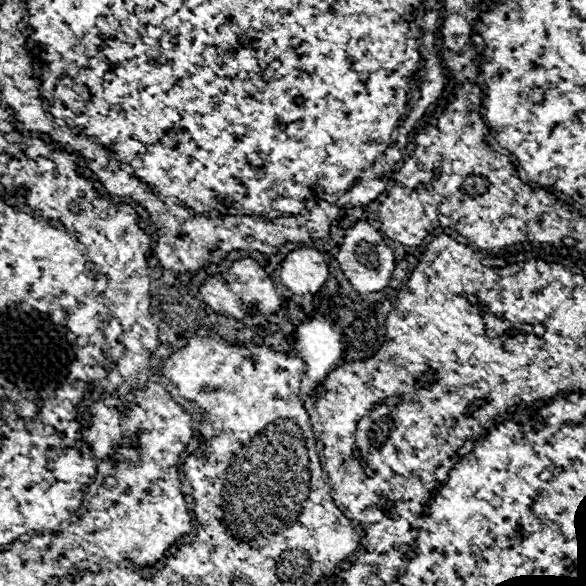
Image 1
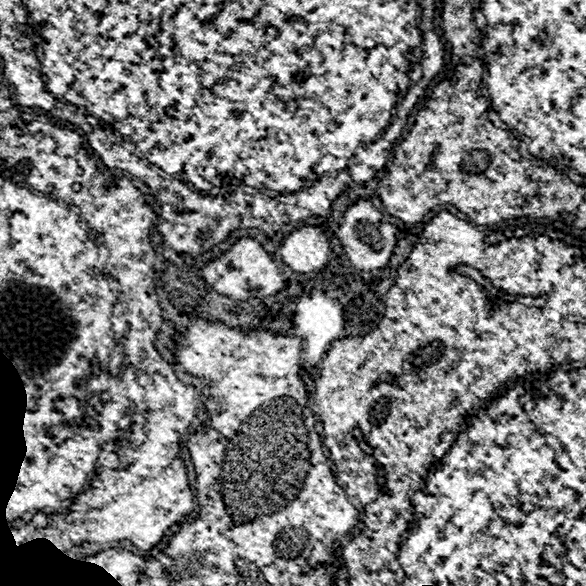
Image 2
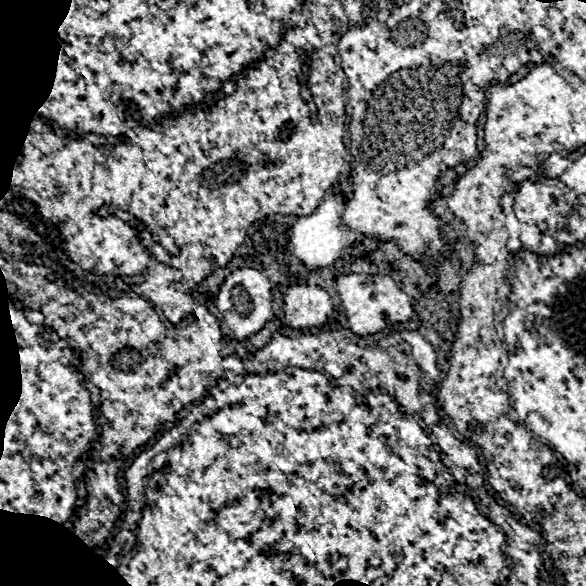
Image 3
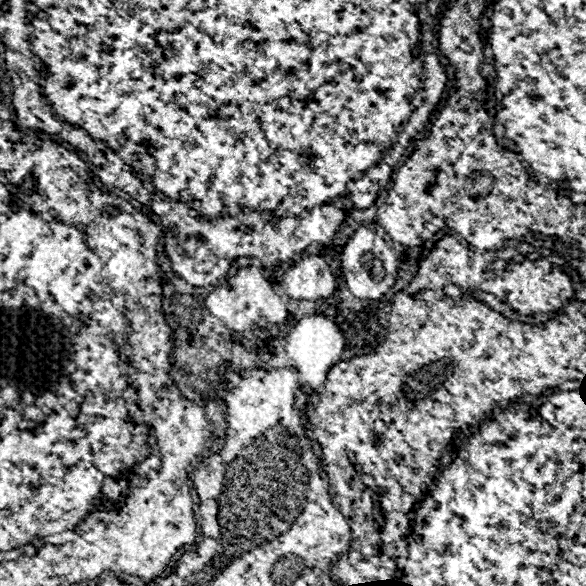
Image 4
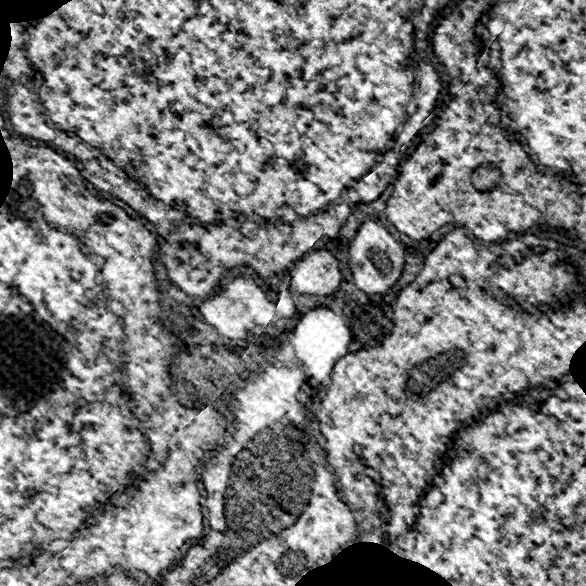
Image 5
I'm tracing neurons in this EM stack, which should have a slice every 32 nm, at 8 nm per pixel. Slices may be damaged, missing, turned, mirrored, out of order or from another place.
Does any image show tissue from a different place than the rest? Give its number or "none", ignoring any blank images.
none

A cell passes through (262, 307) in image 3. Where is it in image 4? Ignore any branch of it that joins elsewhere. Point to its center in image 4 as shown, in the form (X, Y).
(370, 264)

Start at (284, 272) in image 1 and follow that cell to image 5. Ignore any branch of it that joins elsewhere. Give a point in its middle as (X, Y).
(317, 274)

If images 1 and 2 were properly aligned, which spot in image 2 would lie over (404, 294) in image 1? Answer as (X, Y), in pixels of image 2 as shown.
(404, 270)

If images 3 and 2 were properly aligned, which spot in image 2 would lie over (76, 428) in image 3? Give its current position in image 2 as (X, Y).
(506, 81)

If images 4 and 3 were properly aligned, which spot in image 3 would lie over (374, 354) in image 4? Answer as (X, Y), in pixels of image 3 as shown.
(265, 212)

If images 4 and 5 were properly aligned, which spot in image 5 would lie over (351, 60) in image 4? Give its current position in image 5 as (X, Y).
(345, 67)

